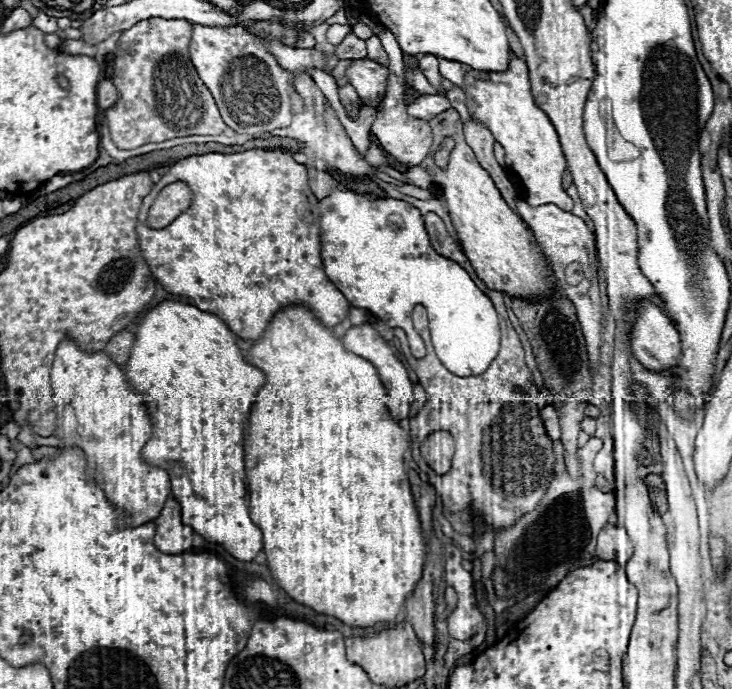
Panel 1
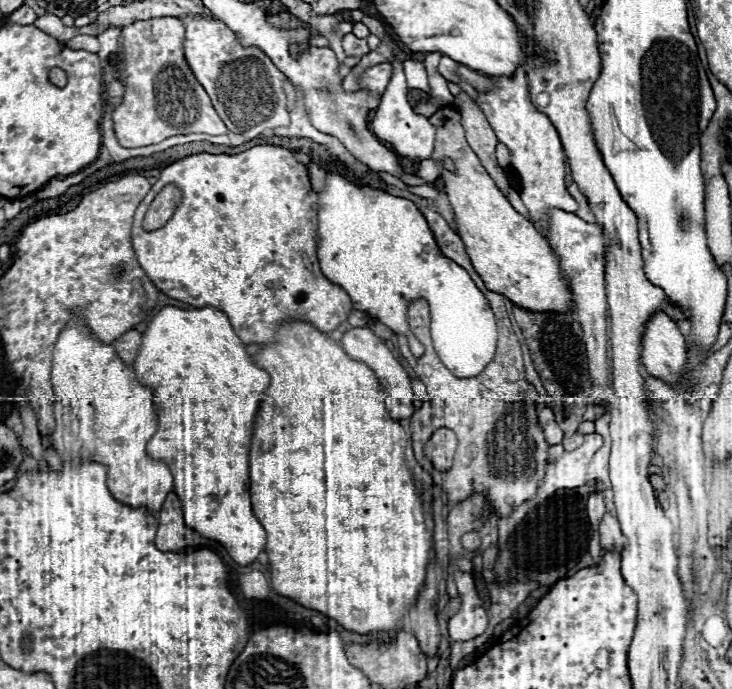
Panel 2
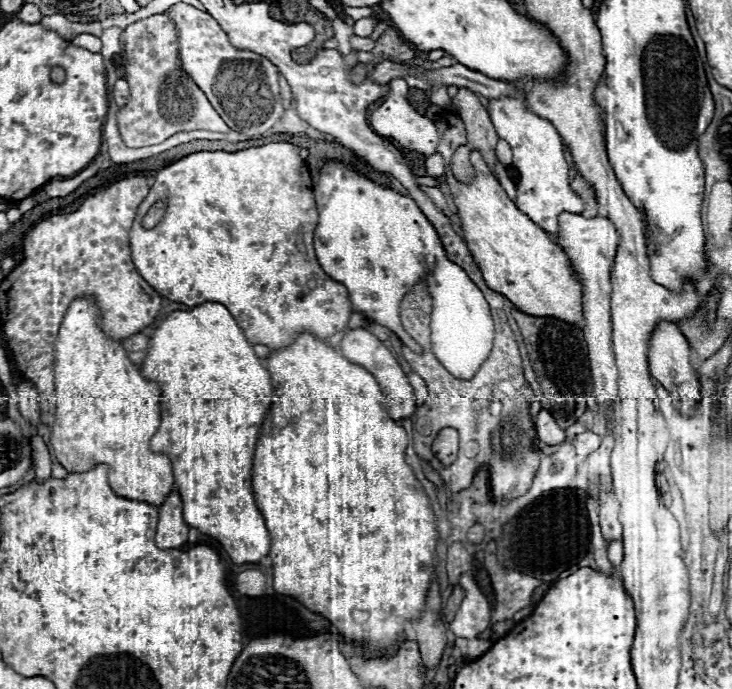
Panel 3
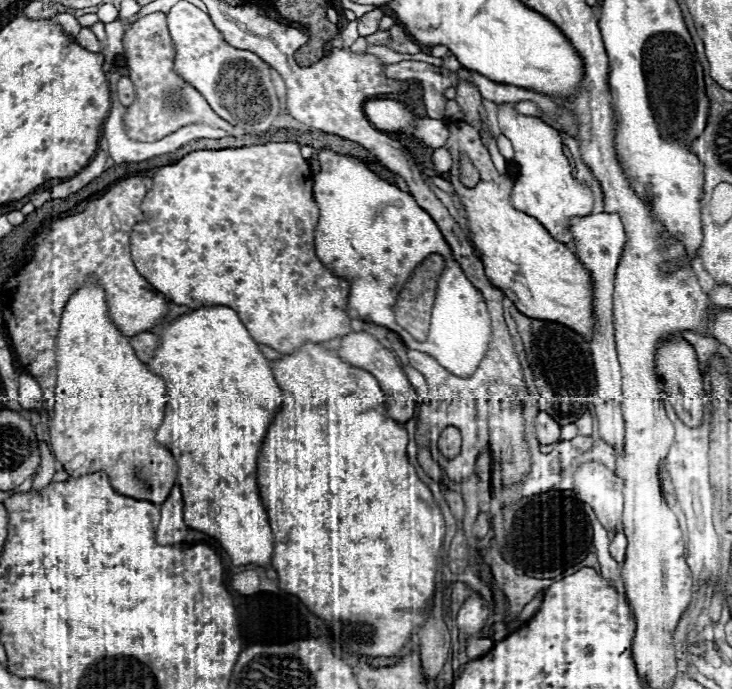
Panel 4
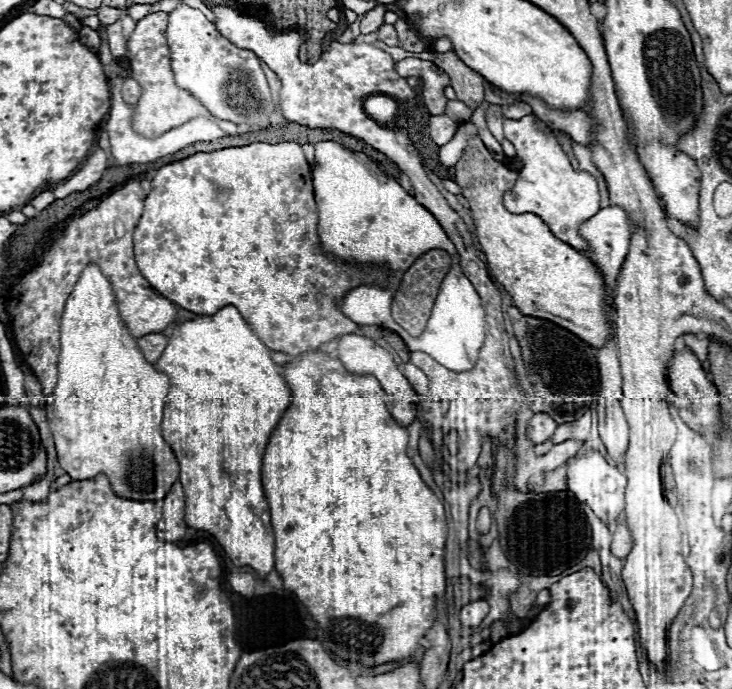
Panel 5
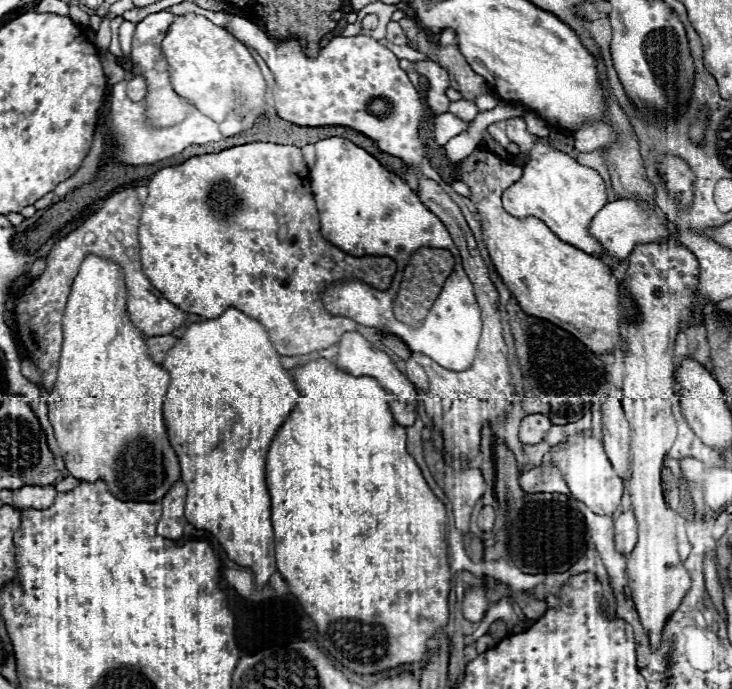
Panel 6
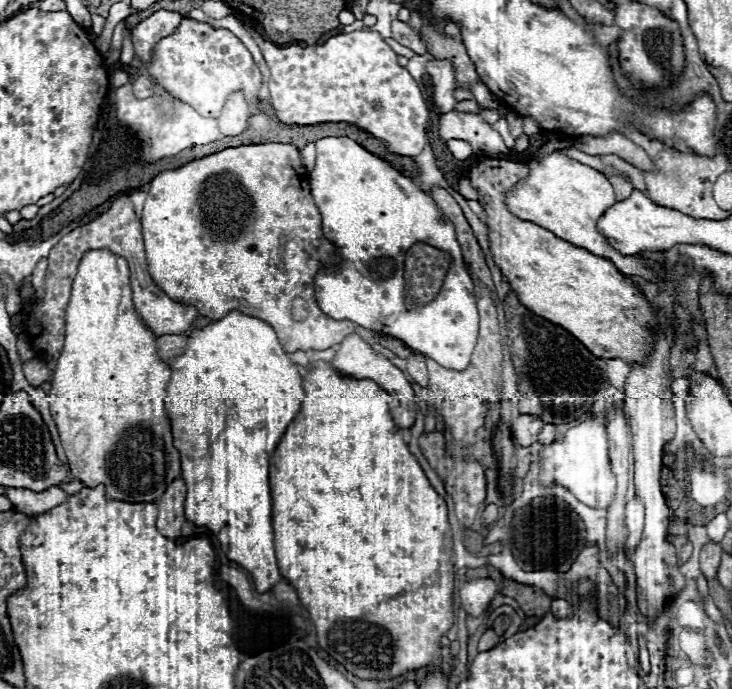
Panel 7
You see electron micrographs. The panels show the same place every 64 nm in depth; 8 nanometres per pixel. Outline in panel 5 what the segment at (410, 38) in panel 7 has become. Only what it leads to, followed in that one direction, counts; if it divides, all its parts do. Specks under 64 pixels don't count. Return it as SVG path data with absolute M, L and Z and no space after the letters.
M384 24L384 26L378 30L378 40L384 42L384 44L388 44L388 46L396 46L396 44L398 44L398 36L396 36L394 26Z

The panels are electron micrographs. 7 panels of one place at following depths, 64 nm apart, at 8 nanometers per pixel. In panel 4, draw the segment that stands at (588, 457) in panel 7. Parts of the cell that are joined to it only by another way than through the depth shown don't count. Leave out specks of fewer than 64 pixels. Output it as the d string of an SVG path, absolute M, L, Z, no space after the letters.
M598 462L582 464L576 472L576 488L582 502L588 502L600 524L616 534L622 530L622 480Z

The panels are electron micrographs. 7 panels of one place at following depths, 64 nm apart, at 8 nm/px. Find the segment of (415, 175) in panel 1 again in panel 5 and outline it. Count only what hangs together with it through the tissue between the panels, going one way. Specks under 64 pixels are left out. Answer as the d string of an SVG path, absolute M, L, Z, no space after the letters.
M468 122L468 124L462 124L458 134L448 142L444 144L440 150L438 150L438 160L444 168L450 168L458 162L458 158L462 156L462 150L466 148L466 140L468 140L468 134L478 134L478 128Z

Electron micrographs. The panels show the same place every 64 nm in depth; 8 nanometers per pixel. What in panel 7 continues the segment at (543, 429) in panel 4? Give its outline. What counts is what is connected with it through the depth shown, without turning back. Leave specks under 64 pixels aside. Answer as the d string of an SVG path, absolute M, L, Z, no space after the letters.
M522 414L522 416L518 416L518 420L516 420L516 424L514 424L514 428L516 428L514 436L516 436L518 444L520 444L520 446L530 446L530 444L538 442L536 436L538 436L538 432L542 430L544 424L546 424L546 422L542 422L538 416L532 416L532 414Z

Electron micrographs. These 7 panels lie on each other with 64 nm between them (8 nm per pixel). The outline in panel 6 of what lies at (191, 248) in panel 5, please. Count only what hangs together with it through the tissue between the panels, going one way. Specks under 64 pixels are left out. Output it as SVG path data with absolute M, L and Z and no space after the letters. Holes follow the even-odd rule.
M250 142L216 154L192 156L182 164L158 170L148 190L150 194L138 226L138 242L142 270L152 286L184 312L204 318L218 318L228 306L244 310L248 318L256 318L268 330L272 346L284 356L324 350L336 344L344 332L356 330L356 322L344 316L332 316L326 310L322 294L328 286L362 280L386 290L396 272L396 264L390 258L352 258L322 238L318 210L310 190L310 172L302 150L294 144ZM212 196L220 196L220 208L212 204Z

